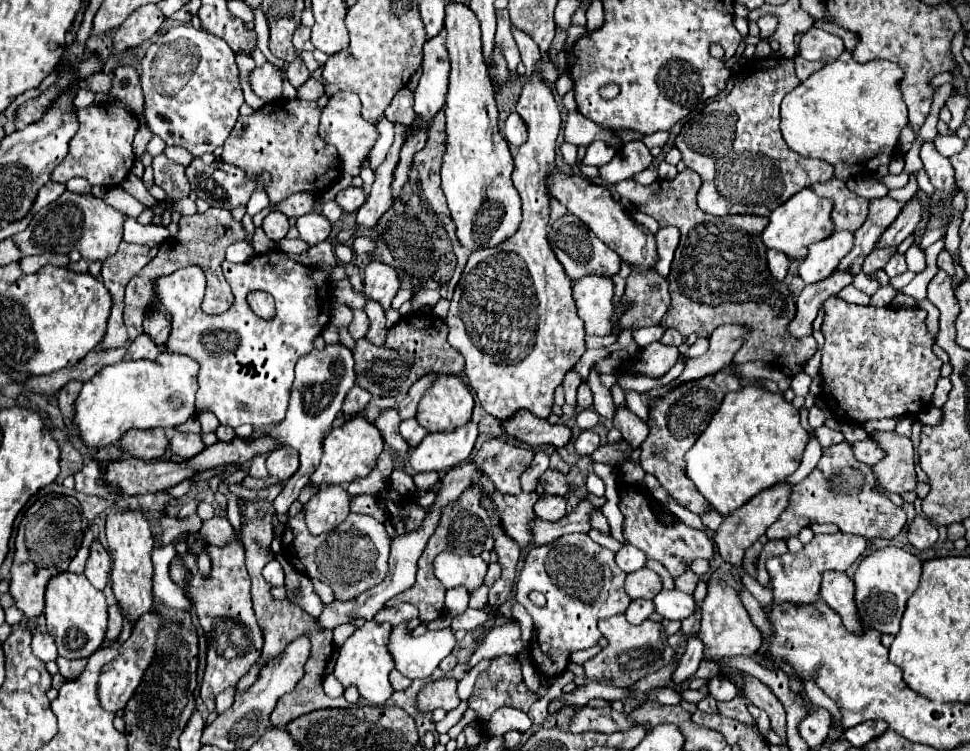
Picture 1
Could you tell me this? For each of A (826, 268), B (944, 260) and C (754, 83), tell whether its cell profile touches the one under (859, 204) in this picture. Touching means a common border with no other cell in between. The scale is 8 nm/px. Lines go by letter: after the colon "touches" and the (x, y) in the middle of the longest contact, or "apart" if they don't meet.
A: touches (844, 229)
B: apart
C: touches (820, 182)

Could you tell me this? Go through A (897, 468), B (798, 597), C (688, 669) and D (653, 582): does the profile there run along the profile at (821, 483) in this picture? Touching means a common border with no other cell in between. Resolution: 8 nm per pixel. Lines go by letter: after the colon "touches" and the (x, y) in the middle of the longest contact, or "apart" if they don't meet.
A: touches (874, 474)
B: touches (855, 534)
C: apart
D: apart

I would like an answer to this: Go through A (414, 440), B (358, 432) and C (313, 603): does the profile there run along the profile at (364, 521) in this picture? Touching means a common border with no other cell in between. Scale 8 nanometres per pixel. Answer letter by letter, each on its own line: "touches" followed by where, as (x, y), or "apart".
A: apart
B: apart
C: touches (298, 570)

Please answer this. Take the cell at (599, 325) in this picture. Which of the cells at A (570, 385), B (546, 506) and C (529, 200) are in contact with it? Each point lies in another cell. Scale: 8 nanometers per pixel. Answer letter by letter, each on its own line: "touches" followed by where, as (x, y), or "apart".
A: apart
B: apart
C: touches (575, 309)

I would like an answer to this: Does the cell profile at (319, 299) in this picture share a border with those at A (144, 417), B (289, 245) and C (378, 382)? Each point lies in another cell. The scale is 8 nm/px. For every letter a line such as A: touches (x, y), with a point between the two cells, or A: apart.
A: touches (197, 373)
B: touches (286, 253)
C: apart

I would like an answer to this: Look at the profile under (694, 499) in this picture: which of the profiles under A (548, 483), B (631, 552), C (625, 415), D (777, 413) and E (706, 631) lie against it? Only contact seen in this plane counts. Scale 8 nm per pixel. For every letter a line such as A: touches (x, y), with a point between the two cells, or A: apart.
A: apart
B: apart
C: touches (646, 434)
D: touches (695, 442)
E: apart

